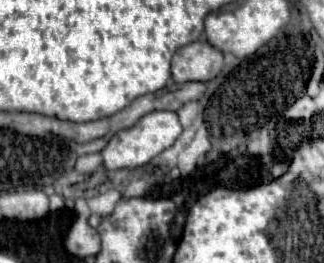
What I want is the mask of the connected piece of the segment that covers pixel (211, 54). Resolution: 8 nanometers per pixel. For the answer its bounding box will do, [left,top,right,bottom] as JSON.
[171,40,223,84]

